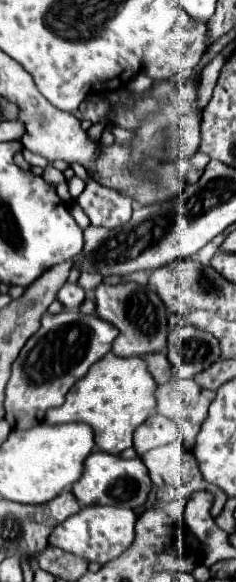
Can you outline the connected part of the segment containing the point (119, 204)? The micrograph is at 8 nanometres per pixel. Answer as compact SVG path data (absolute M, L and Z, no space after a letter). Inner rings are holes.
M73 163L70 165L75 175L86 181L84 193L76 199L76 203L84 209L84 213L90 217L90 223L94 227L106 227L114 229L130 221L132 215L132 199L126 195L120 195L120 191L102 187L96 181L90 181L85 168Z

